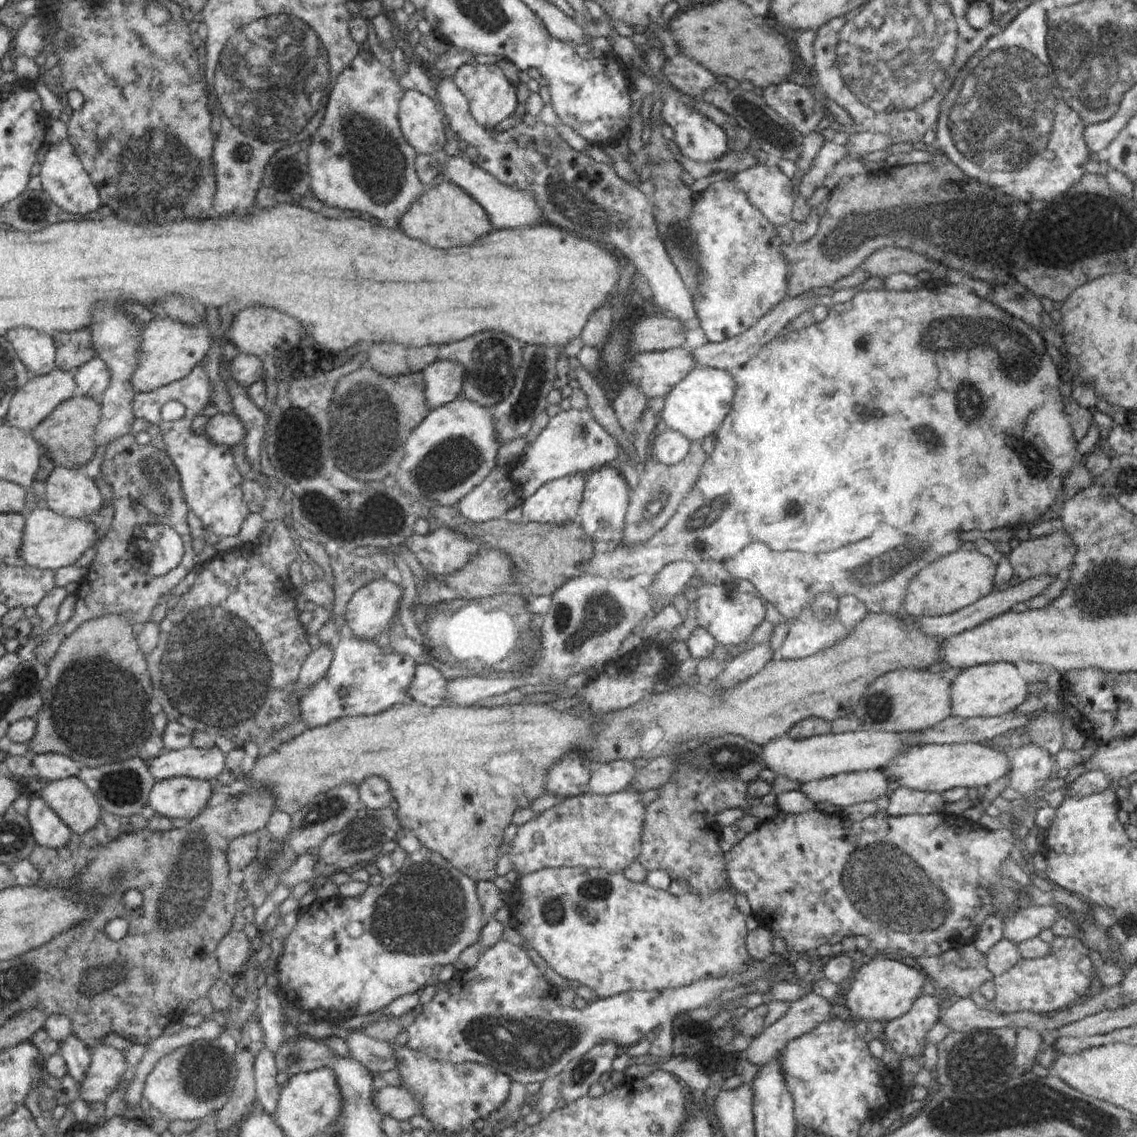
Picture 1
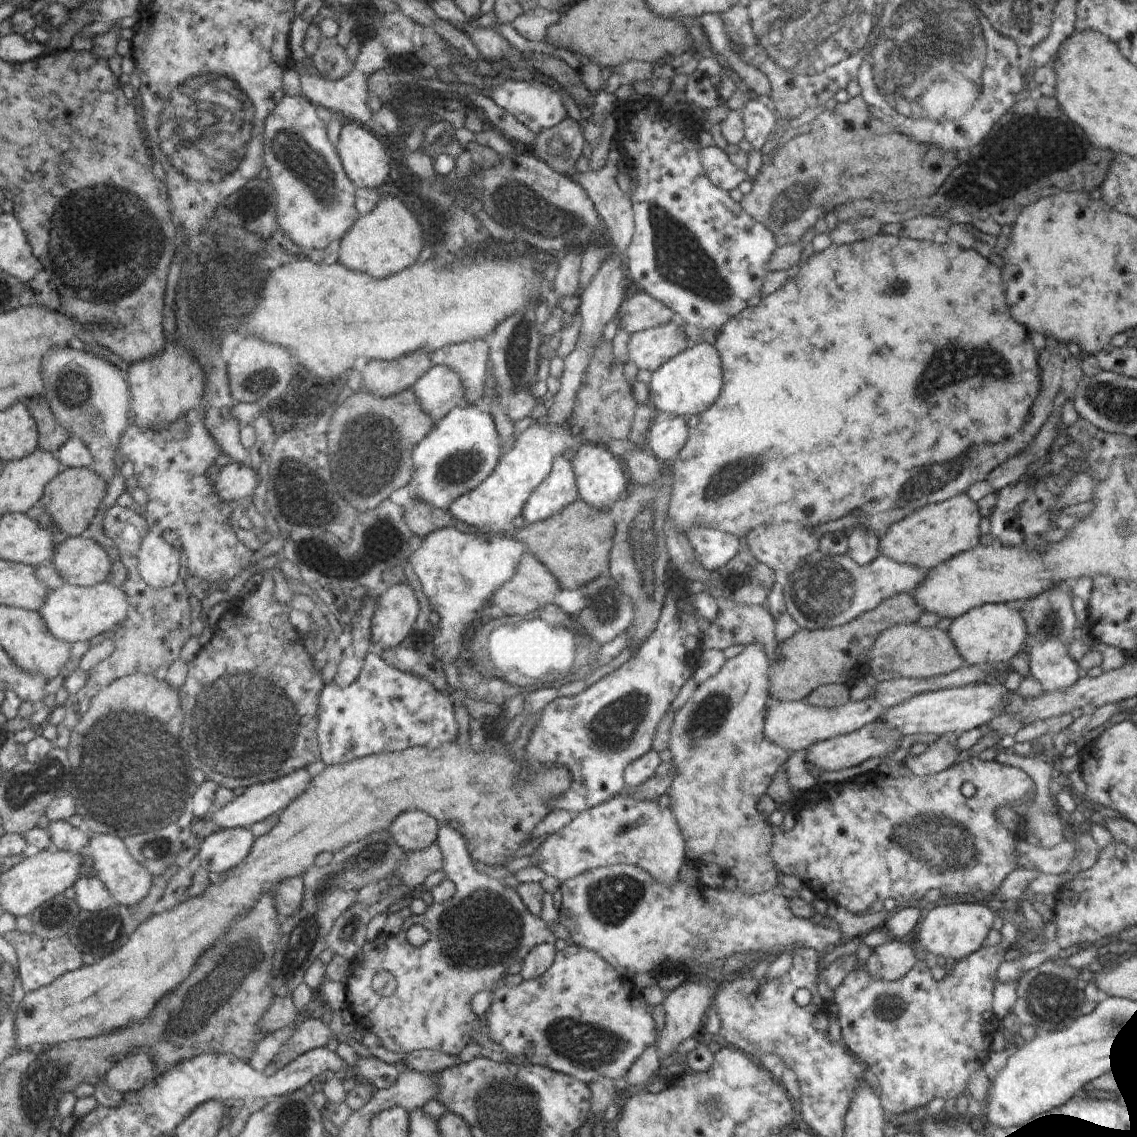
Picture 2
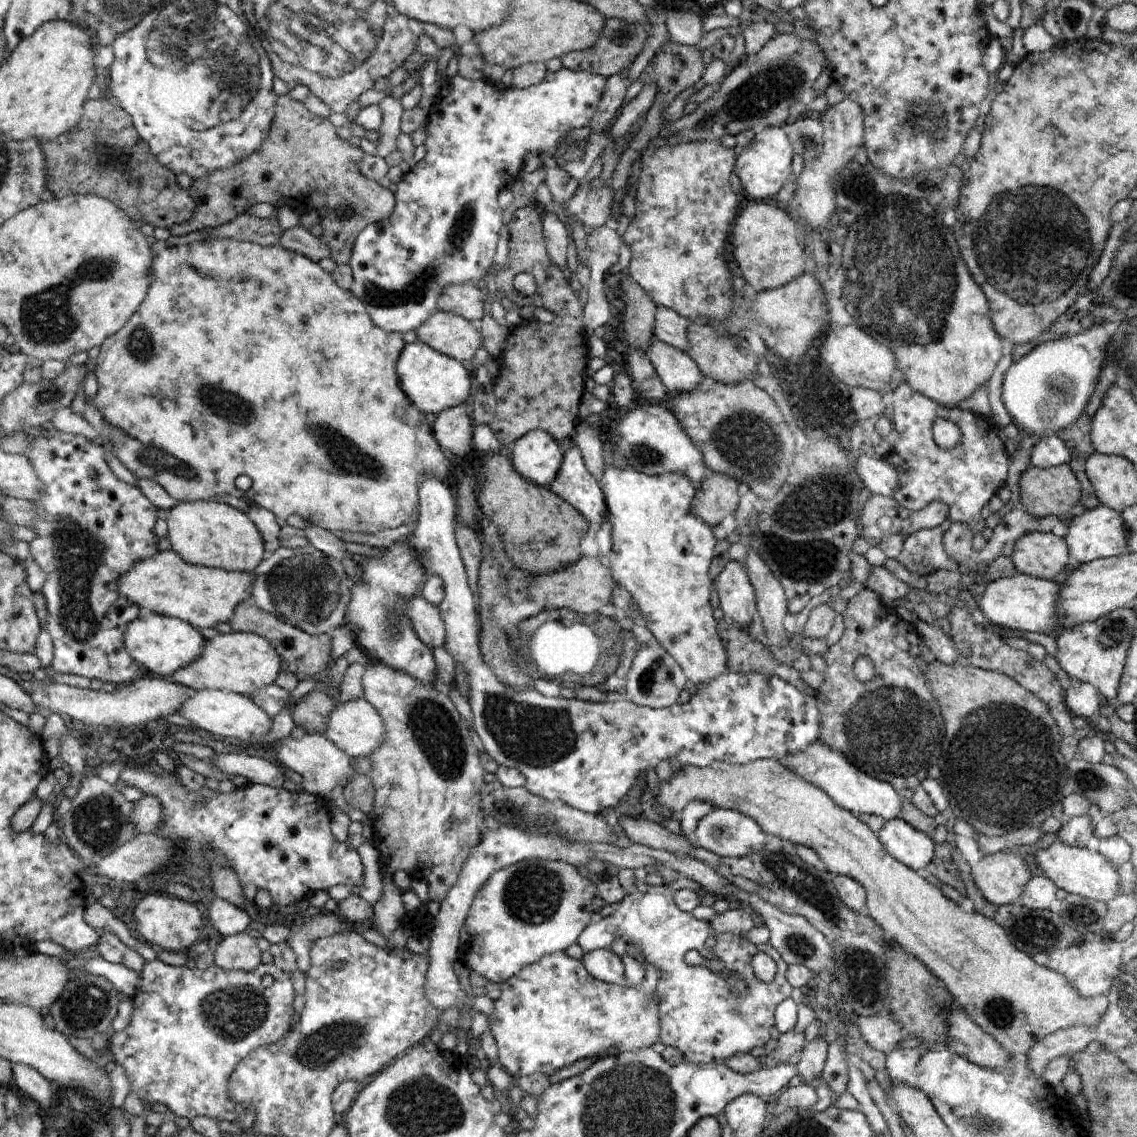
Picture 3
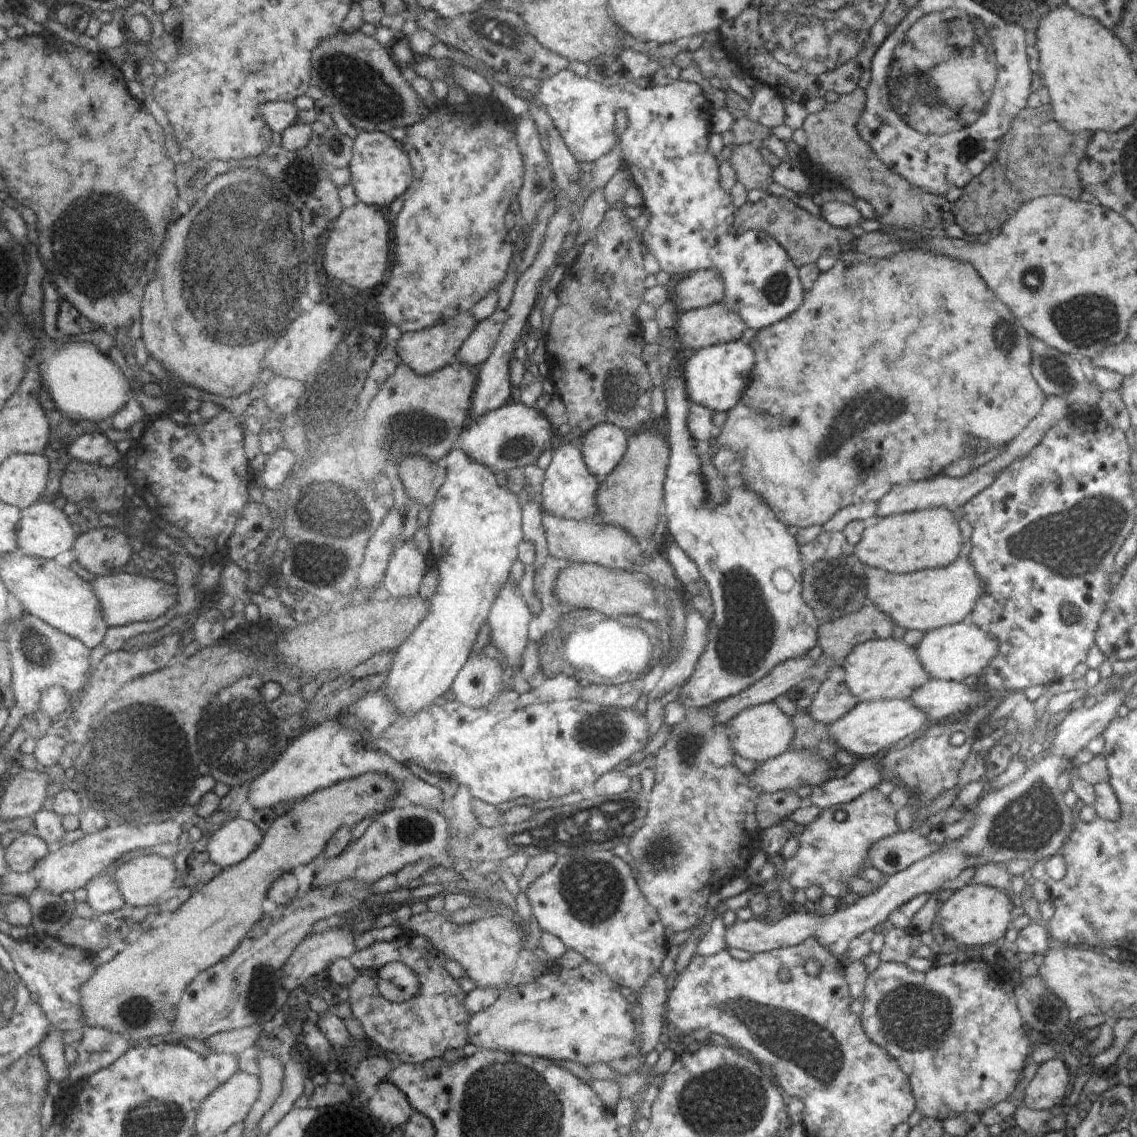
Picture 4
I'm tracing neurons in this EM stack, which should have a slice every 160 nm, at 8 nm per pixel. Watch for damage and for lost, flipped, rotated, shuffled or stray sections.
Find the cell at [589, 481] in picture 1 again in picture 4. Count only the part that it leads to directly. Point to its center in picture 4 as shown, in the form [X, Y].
[603, 449]

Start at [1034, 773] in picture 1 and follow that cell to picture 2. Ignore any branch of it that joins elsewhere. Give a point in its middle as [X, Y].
[1051, 625]

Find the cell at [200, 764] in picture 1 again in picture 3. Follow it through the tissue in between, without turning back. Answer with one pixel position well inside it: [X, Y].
[853, 791]

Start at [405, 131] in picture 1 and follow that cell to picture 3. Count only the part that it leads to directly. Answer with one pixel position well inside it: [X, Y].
[763, 167]

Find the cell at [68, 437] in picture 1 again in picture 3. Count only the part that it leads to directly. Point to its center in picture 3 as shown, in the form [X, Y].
[1051, 492]

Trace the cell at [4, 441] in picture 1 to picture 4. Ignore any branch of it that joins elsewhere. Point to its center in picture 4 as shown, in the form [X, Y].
[45, 531]

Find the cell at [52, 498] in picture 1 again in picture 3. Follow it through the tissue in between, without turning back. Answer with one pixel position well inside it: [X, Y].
[1042, 556]

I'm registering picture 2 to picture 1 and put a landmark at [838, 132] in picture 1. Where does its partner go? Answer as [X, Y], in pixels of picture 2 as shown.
[768, 96]

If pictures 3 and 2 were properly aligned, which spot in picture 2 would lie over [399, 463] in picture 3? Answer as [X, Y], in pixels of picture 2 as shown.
[737, 463]

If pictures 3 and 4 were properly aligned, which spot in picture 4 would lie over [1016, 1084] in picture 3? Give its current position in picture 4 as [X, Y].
[120, 1084]

